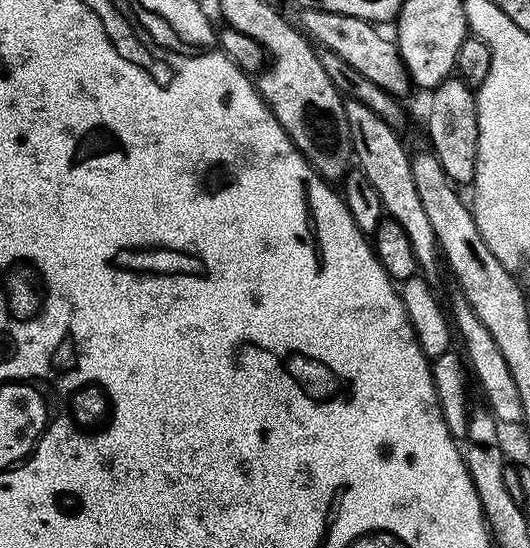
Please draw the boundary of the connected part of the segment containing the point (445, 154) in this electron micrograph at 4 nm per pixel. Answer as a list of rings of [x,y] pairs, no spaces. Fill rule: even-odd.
[[[453,75],[431,90],[430,97],[432,102],[428,105],[428,141],[432,144],[429,145],[431,152],[435,153],[438,163],[442,163],[442,171],[446,171],[453,185],[471,186],[476,180],[476,160],[478,159],[478,111],[474,89],[459,76]]]

